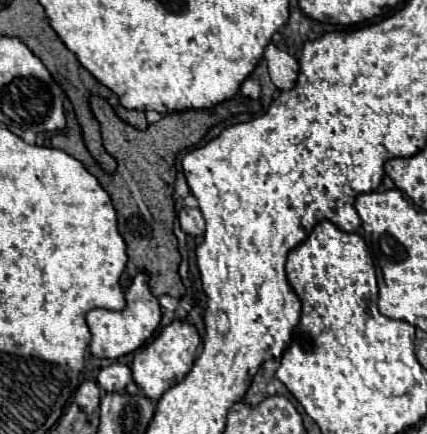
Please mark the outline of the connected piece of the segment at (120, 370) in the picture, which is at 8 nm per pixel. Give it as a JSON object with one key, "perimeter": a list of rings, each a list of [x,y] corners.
{"perimeter":[[[111,363],[109,367],[101,369],[97,383],[107,393],[121,393],[127,383],[131,383],[131,369],[125,363]]]}

